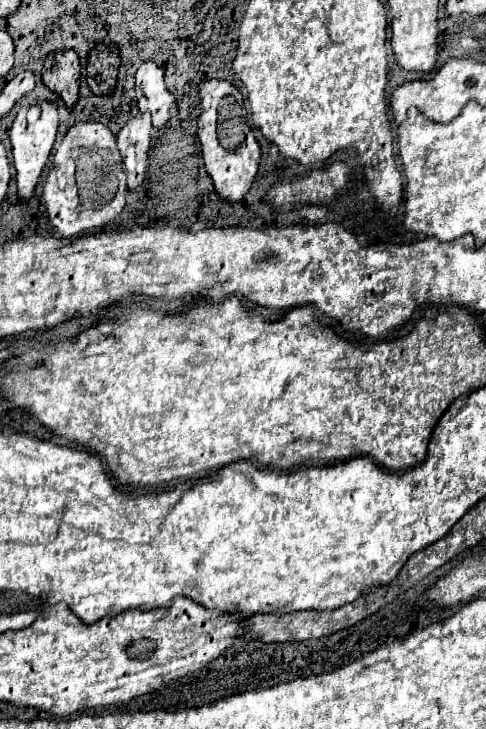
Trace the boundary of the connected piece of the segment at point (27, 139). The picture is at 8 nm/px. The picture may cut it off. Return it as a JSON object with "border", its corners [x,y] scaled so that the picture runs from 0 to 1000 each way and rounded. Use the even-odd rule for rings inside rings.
{"border":[[[91,140],[86,143],[86,162],[82,162],[82,148],[76,144],[64,145],[56,151],[56,156],[49,156],[49,151],[41,148],[33,162],[29,162],[29,170],[21,176],[21,192],[25,192],[25,217],[29,217],[29,228],[33,228],[33,247],[37,247],[37,269],[45,274],[58,274],[74,261],[74,252],[78,252],[78,241],[99,219],[99,211],[107,206],[107,198],[115,192],[115,178],[119,178],[119,145],[111,140]],[[78,165],[78,170],[58,170],[53,167],[72,167]]]}

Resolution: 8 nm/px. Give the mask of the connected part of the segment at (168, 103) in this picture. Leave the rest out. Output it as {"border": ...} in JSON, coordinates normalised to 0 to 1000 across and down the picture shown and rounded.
{"border":[[[300,82],[284,91],[276,110],[288,151],[313,156],[313,170],[321,176],[337,176],[346,165],[362,159],[362,134],[342,121],[337,96],[321,85]]]}

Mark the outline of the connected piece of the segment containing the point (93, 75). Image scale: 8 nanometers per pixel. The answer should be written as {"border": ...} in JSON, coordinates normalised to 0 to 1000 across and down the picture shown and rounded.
{"border":[[[198,60],[181,74],[177,88],[177,110],[193,129],[226,129],[239,115],[239,102],[247,91],[243,71],[235,71],[235,60]]]}

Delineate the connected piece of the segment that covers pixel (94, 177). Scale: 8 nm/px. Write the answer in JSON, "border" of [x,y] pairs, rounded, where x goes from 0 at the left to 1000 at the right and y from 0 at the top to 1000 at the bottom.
{"border":[[[206,167],[152,170],[136,181],[111,222],[115,228],[99,233],[86,250],[86,274],[103,305],[132,326],[148,326],[169,316],[206,313],[247,294],[259,280],[259,236],[239,203],[239,187],[222,173]]]}

